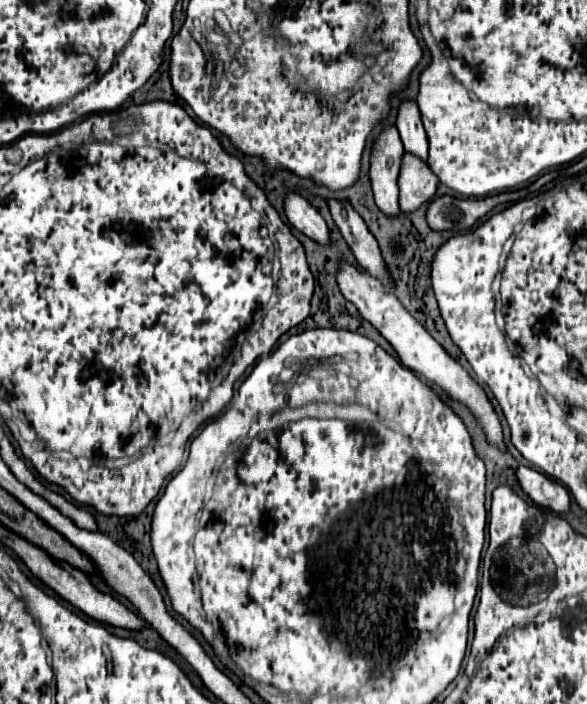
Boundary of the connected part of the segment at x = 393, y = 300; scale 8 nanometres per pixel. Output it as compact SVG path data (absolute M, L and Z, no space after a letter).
M344 264L338 272L338 286L344 294L346 300L350 300L358 312L362 314L364 320L368 320L390 344L392 348L396 350L398 358L402 360L402 364L418 374L422 374L426 380L434 382L436 386L442 388L442 392L450 398L450 400L458 400L460 404L464 404L476 418L476 422L482 426L484 434L486 434L486 440L488 444L492 444L494 448L506 452L506 444L502 440L502 426L500 426L500 420L488 400L488 396L484 394L484 390L470 378L470 374L426 332L426 328L416 322L408 312L406 308L400 304L400 300L388 292L386 288L382 288L382 284L372 278L370 274L366 272L360 272L356 270L354 266L348 266Z

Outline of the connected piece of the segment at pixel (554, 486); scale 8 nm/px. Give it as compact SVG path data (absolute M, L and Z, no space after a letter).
M518 466L518 482L522 490L538 504L544 508L550 508L558 514L568 514L570 512L570 494L564 488L564 484L556 482L552 476L542 474L534 468L528 466Z

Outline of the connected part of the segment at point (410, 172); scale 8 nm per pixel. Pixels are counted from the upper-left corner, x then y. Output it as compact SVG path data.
M404 154L402 158L402 174L398 178L400 186L400 208L402 212L416 212L420 206L434 200L438 190L438 178L428 168L426 162L414 158L412 154Z

